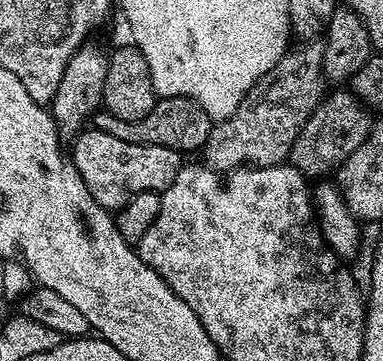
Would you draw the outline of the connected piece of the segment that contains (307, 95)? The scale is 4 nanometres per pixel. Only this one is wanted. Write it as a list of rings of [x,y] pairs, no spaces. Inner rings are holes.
[[[315,40],[295,47],[287,49],[278,65],[248,91],[231,118],[213,127],[204,147],[205,165],[229,172],[247,166],[276,166],[289,159],[290,149],[308,124],[308,116],[322,103],[328,86],[322,73],[323,43]]]

